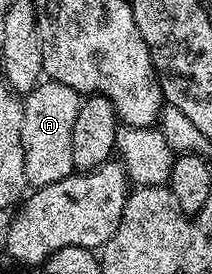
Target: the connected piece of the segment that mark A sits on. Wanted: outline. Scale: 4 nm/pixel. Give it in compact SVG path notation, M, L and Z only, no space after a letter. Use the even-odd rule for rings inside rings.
M49 79L37 84L34 91L23 97L22 150L26 162L26 178L33 189L73 175L74 153L70 150L70 141L81 99L81 93L70 86L62 86L62 82Z

